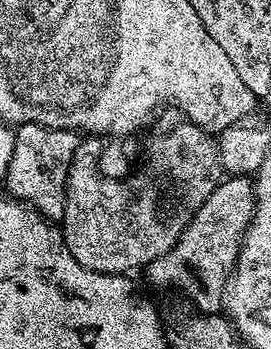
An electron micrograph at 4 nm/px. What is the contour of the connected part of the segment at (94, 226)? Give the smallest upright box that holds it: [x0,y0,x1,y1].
[60,139,162,274]

